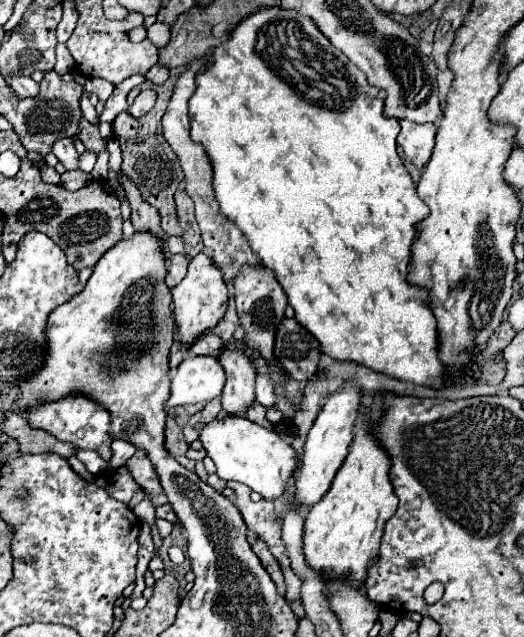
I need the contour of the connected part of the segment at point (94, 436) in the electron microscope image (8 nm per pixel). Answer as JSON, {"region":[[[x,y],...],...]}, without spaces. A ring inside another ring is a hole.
{"region":[[[70,393],[58,401],[36,405],[36,407],[26,411],[26,419],[28,419],[28,425],[32,429],[46,429],[50,435],[54,435],[60,441],[72,443],[80,449],[96,451],[106,461],[110,461],[110,457],[112,457],[110,445],[112,445],[114,437],[108,433],[110,413],[100,403],[96,403],[94,399],[90,399],[82,393]]]}

